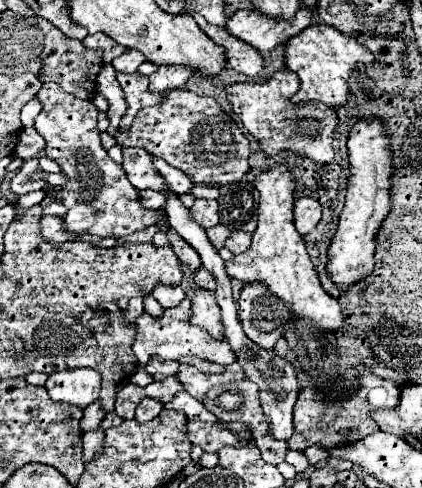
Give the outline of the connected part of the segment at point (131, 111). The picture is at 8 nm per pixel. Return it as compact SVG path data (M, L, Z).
M116 72L116 80L120 82L120 86L124 90L124 98L126 98L126 106L128 106L122 120L120 120L120 130L126 132L140 108L154 106L154 104L162 102L164 96L162 94L152 94L148 90L148 76L140 76L140 72L134 72L134 74Z

